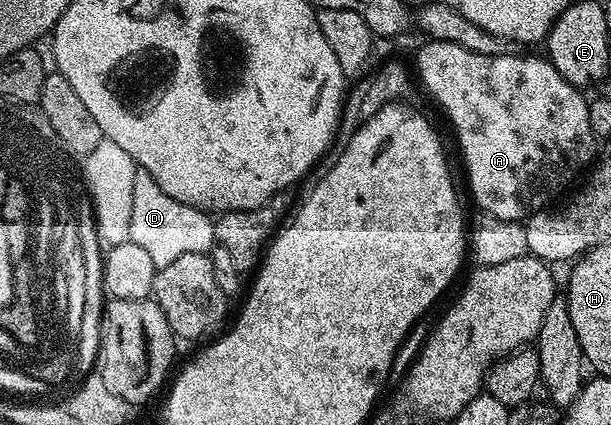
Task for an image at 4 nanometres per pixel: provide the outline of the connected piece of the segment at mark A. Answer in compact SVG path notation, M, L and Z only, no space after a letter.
M434 39L418 49L415 75L419 83L421 78L426 93L445 110L461 146L469 191L486 216L528 220L530 215L548 208L549 202L594 158L595 138L588 120L587 99L557 72L548 58L524 53L487 57Z

